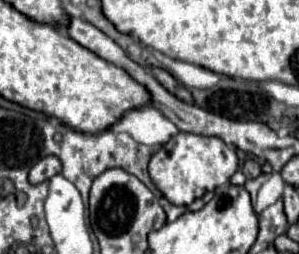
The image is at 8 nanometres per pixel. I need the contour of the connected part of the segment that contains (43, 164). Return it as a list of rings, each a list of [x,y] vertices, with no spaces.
[[[47,156],[47,158],[41,158],[41,160],[31,168],[29,178],[31,178],[31,182],[39,184],[39,182],[45,182],[45,180],[49,180],[51,176],[55,176],[55,174],[59,174],[59,172],[61,172],[61,162],[59,162],[59,158]]]

